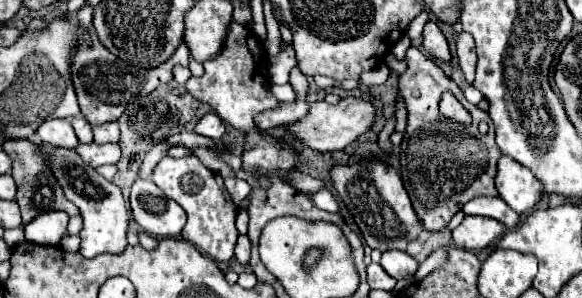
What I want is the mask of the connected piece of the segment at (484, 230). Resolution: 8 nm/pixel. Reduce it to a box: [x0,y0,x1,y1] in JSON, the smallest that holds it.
[453,216,505,250]

